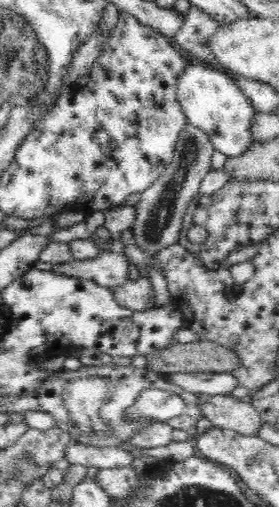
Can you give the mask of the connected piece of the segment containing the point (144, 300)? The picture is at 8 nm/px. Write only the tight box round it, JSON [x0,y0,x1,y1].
[109,277,157,313]

